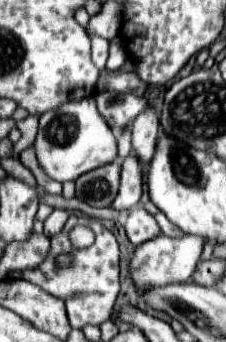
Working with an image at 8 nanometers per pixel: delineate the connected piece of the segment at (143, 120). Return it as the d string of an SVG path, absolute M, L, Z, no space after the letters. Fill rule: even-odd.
M147 109L145 113L141 113L135 121L133 121L133 153L137 153L137 157L143 161L143 165L147 165L153 157L155 151L155 143L157 143L157 133L159 133L159 121L157 121L157 113L153 109Z

